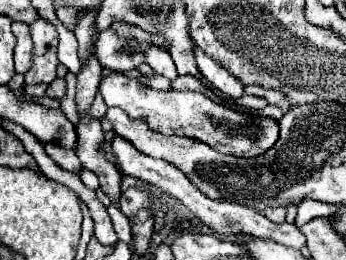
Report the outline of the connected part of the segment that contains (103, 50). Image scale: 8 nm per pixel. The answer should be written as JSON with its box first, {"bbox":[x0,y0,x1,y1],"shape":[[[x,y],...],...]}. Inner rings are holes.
{"bbox":[95,28,151,72],"shape":[[[107,28],[105,32],[99,34],[99,40],[95,44],[95,54],[103,68],[115,72],[129,72],[145,62],[147,48],[151,48],[149,42],[125,38],[119,36],[115,30]]]}

